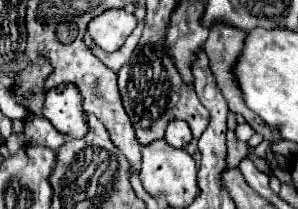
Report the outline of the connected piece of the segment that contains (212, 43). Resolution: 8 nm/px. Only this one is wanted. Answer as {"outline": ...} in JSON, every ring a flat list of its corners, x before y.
{"outline":[[218,23,218,25,214,25,214,27,210,29,210,37,208,37,206,43,204,43,204,51,206,51,208,59,210,59,212,75,214,75,216,83,218,83,218,89,222,91,222,95,224,95,230,111,242,115,242,117,246,119,246,123,248,123,256,133,260,133,268,143,276,143,276,141,282,139,282,137,280,137,280,131,278,131,276,127,266,125,254,111,250,111,250,109,246,107,246,103,244,103,244,99,242,99,242,91,240,91,240,87,238,87,238,83,236,83,234,65,236,65,236,59,240,57,240,51,244,49,244,39,246,39,244,31,240,31,240,29,236,29,236,27,230,27,230,25,220,25,220,23]]}

